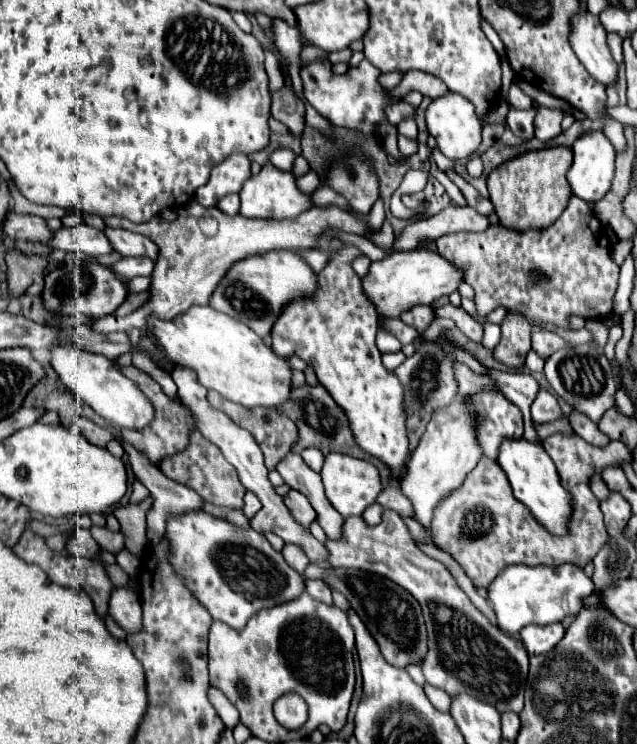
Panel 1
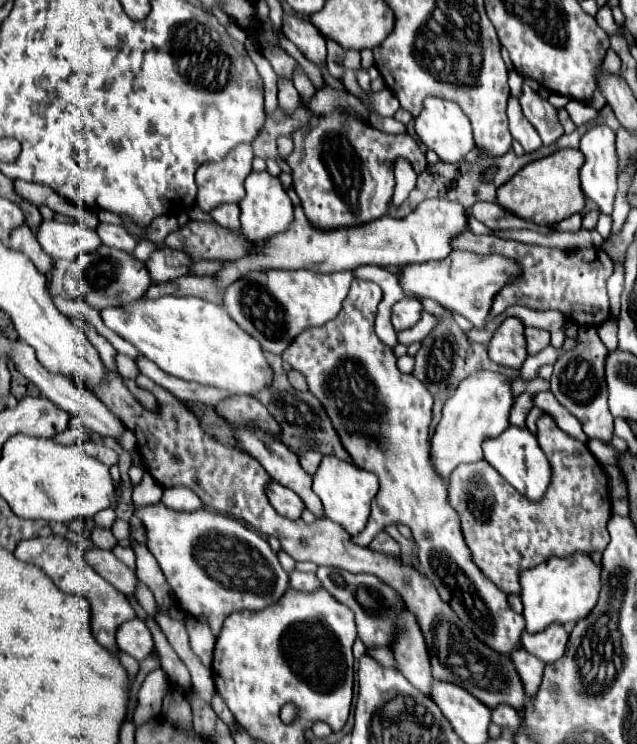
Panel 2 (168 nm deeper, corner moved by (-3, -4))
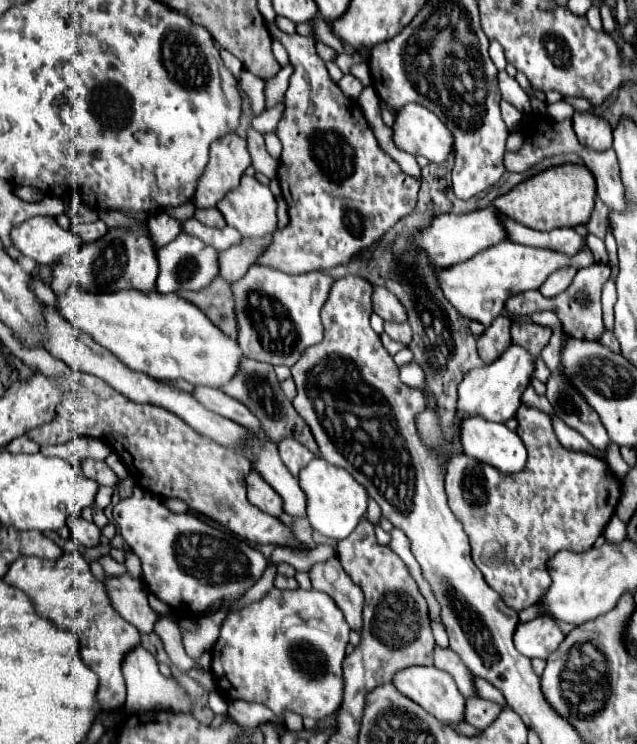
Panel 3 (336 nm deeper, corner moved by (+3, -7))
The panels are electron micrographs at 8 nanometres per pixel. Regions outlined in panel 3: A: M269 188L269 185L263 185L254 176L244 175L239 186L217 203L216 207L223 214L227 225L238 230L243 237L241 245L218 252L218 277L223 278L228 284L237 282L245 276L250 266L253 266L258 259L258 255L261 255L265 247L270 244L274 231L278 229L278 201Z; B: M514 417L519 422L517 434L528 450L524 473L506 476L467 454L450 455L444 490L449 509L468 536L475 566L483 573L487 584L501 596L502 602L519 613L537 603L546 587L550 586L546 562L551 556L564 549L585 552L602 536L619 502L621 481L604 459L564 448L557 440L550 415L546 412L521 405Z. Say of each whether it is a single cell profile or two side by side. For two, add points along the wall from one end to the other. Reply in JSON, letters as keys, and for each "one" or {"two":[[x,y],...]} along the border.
{"A":{"two":[[271,235],[257,237],[243,238]]},"B":"one"}

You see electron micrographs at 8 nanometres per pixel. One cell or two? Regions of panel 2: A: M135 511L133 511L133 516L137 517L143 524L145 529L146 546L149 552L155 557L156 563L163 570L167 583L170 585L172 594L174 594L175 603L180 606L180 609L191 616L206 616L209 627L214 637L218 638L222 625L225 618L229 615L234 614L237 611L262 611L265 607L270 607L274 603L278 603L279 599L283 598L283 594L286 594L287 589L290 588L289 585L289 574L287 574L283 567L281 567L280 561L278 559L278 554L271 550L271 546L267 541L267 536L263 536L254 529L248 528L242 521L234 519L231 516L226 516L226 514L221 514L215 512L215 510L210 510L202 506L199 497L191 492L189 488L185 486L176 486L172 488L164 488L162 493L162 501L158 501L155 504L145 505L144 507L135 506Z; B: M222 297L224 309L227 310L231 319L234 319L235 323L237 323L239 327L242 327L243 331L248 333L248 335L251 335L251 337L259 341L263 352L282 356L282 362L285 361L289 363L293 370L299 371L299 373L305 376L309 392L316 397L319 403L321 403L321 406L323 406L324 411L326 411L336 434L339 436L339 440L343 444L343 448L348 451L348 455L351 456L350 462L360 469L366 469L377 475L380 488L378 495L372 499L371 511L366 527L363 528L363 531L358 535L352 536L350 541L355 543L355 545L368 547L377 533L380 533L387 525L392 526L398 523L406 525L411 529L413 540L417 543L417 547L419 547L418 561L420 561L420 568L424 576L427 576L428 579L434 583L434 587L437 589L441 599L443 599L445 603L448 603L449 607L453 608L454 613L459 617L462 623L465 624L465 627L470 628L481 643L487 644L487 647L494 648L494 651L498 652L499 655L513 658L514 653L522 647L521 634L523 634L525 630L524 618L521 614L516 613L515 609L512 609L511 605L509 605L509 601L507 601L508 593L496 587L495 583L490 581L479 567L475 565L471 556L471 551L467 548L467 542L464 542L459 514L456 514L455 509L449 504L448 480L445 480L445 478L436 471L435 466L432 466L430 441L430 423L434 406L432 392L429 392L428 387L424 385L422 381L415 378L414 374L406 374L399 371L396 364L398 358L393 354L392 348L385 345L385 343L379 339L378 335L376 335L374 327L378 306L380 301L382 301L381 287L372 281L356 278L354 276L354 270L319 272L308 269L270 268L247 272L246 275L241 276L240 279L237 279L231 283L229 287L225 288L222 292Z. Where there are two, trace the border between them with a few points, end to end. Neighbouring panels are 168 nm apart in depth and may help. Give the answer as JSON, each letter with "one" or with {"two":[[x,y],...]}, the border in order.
{"A":{"two":[[161,502],[180,511],[192,511],[202,507]]},"B":{"two":[[355,277],[337,315],[321,325],[308,327],[301,332],[284,349],[282,355]]}}

